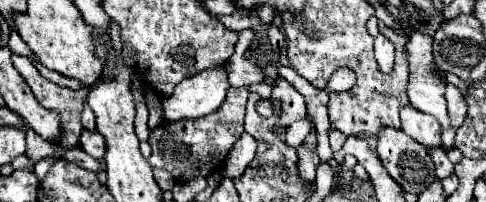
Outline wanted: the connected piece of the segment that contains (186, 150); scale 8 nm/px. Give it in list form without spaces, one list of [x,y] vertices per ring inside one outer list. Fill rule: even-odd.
[[[230,88],[224,104],[216,112],[196,120],[166,122],[154,128],[148,140],[152,146],[152,156],[148,162],[156,168],[168,170],[176,182],[190,182],[198,176],[208,176],[216,172],[226,160],[230,148],[240,140],[240,134],[244,132],[248,94],[248,88]]]

